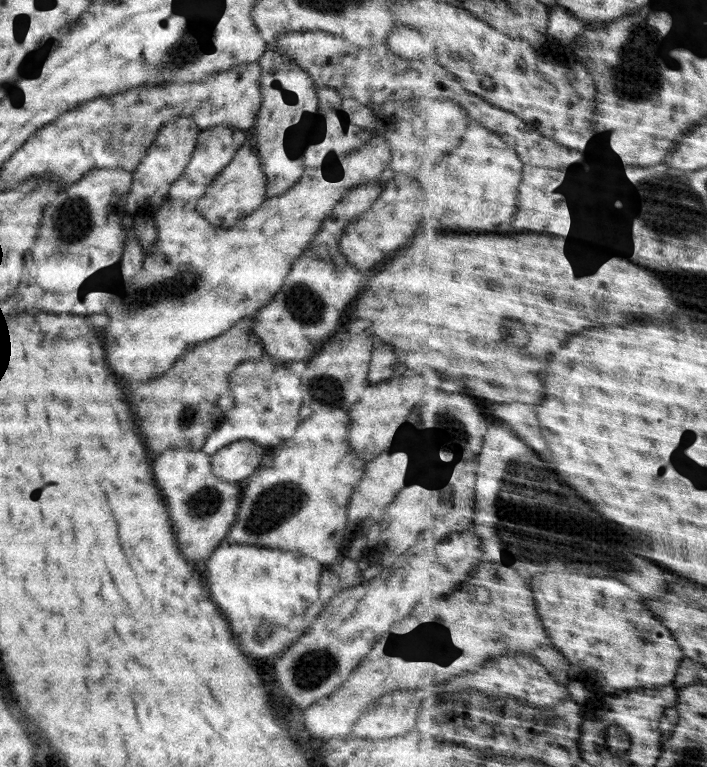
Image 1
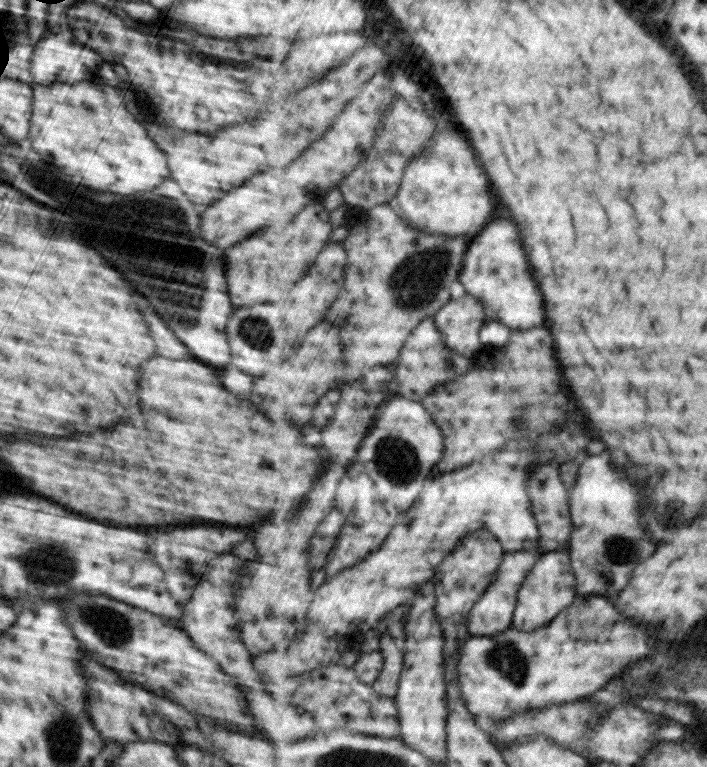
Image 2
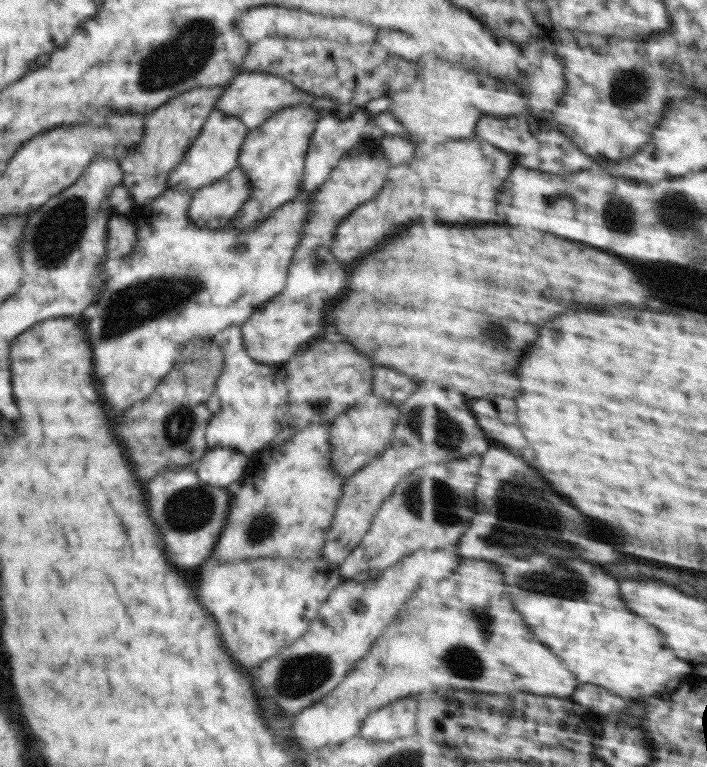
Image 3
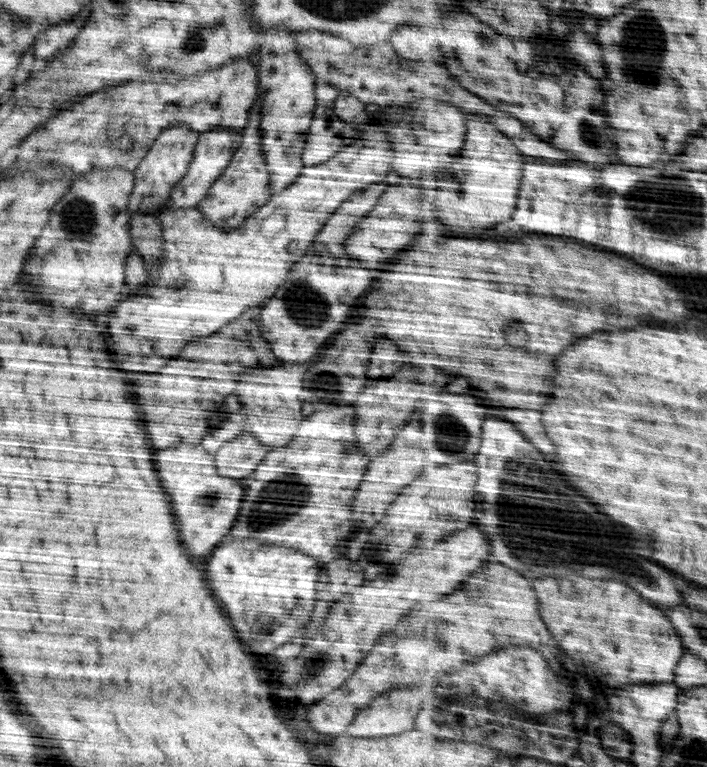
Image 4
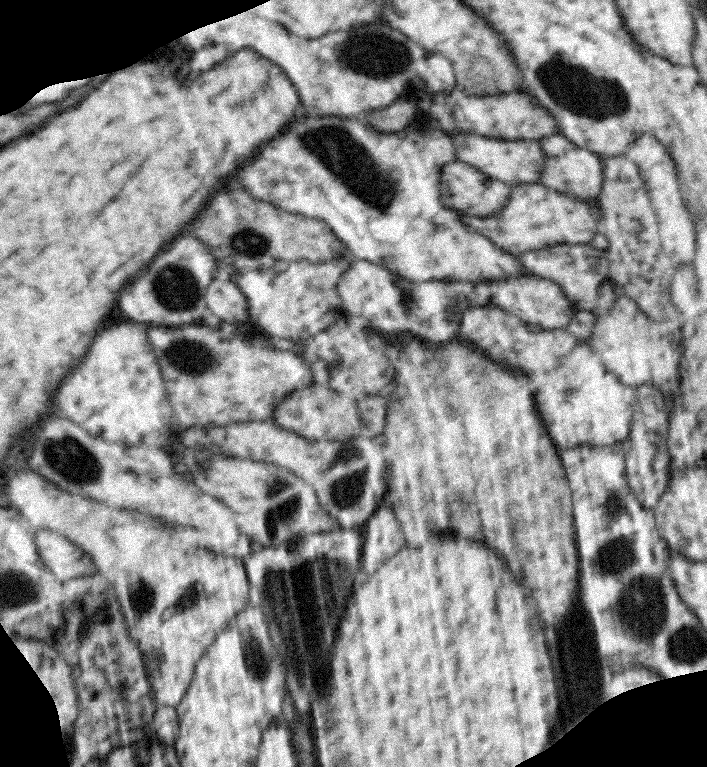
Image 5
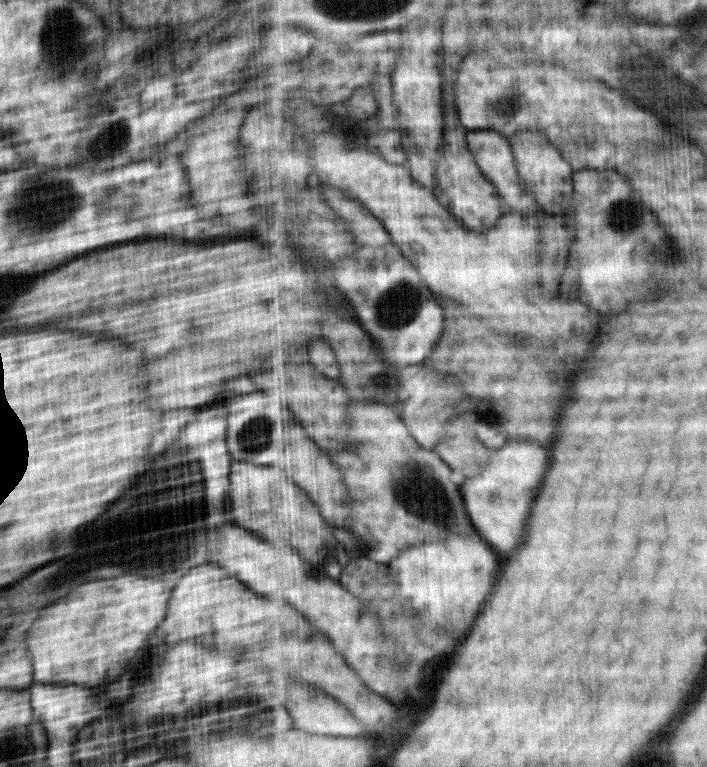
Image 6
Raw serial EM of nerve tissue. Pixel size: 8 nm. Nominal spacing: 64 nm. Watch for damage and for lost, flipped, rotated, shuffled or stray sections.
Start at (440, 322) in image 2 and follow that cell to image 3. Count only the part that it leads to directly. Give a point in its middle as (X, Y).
(221, 467)

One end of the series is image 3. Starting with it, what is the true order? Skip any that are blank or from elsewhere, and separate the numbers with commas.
3, 5, 1, 4, 6, 2

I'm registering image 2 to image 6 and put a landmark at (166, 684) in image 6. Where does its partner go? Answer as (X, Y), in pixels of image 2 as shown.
(165, 84)

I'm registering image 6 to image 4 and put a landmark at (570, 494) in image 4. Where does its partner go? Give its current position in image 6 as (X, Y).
(136, 494)

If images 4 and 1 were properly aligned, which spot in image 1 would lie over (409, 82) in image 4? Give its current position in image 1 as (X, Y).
(409, 82)

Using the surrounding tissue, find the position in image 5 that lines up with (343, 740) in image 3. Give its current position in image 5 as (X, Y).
(24, 520)

